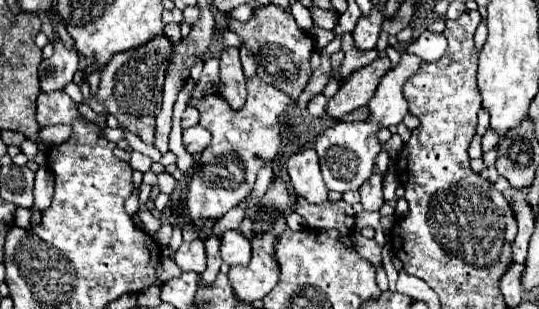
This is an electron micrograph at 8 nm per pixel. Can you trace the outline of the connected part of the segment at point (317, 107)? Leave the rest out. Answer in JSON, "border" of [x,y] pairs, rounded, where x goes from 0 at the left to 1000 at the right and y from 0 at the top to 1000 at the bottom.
{"border":[[[592,304],[592,311],[584,311],[584,317],[573,330],[570,356],[573,356],[577,382],[592,382],[592,375],[599,375],[603,343],[607,343],[607,324],[603,324],[603,311],[599,311],[599,304]]]}

